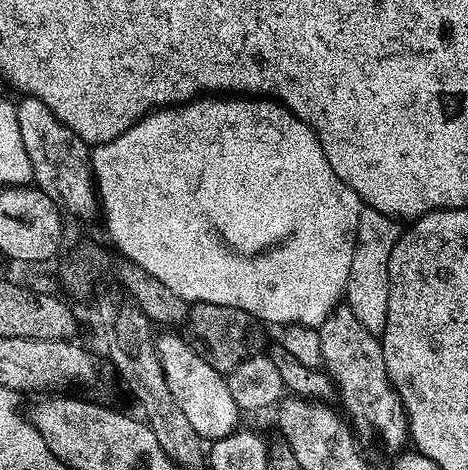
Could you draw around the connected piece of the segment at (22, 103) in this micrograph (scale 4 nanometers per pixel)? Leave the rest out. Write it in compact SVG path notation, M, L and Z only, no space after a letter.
M21 97L16 102L18 132L22 132L22 144L32 165L35 185L50 200L59 203L76 218L92 218L98 214L96 177L92 175L89 147L73 132L66 128L37 98Z

